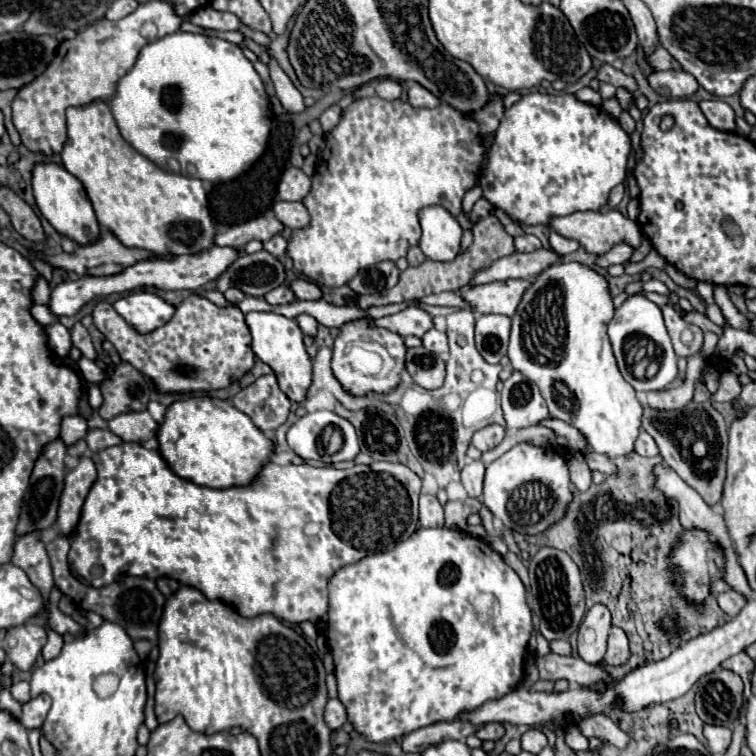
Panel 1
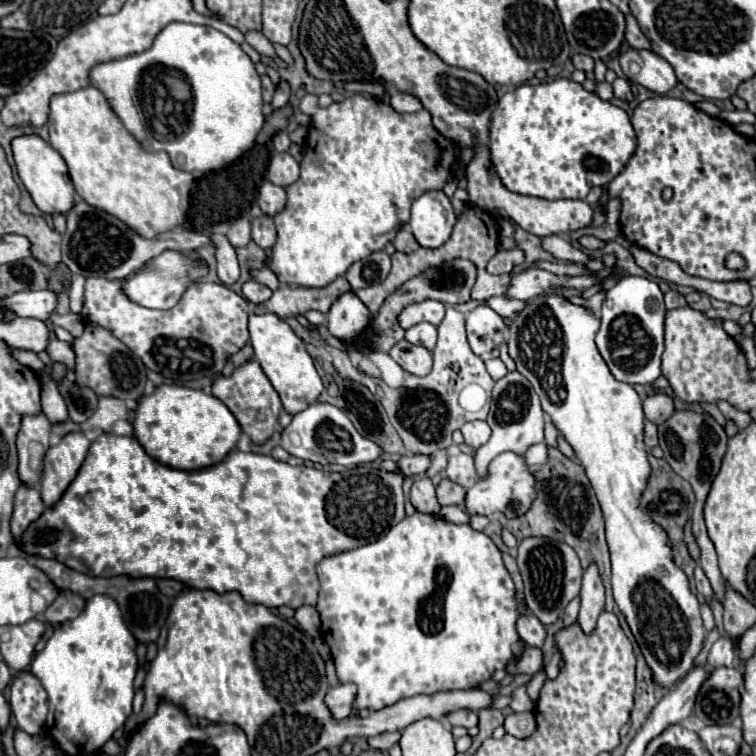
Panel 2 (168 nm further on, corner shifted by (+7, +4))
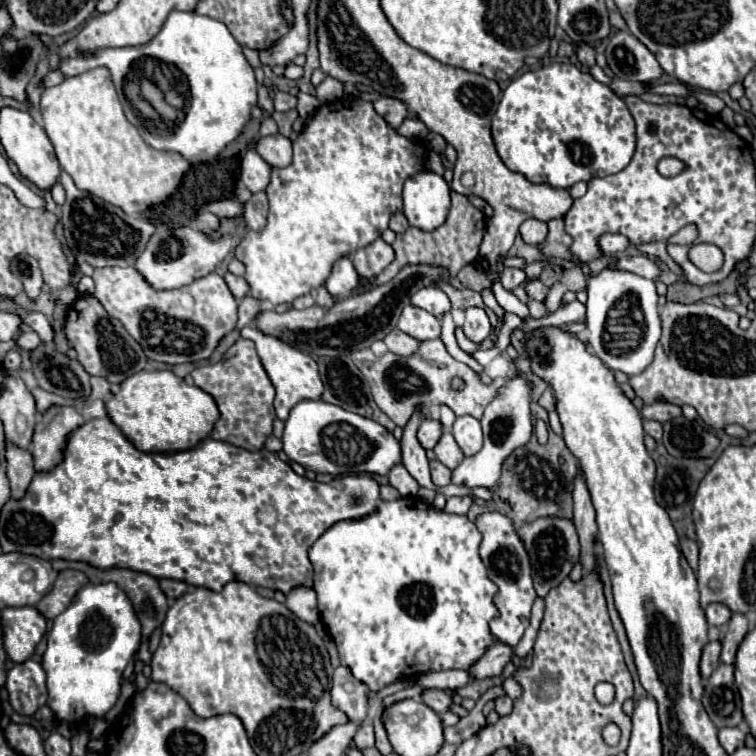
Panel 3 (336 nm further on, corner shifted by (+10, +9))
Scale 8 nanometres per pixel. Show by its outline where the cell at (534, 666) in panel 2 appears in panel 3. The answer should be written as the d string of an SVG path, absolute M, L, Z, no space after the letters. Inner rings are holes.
M494 642L486 648L482 658L478 658L470 668L468 674L474 678L490 678L490 676L500 676L502 668L510 662L514 648L502 646L502 642Z

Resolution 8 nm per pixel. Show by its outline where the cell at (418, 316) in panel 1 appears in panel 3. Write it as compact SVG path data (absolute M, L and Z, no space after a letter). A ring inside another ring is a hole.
M436 286L420 288L420 292L416 292L410 302L412 302L414 306L418 306L418 308L428 310L430 314L434 314L434 316L438 316L438 318L450 310L450 300L448 300L448 296L446 296L440 288L436 288Z

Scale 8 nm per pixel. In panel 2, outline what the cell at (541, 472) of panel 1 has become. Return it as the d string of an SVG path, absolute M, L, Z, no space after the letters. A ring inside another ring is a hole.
M501 453L497 455L487 469L487 477L479 479L469 491L467 491L467 513L469 515L493 515L493 513L503 513L505 517L513 519L513 517L521 517L525 515L533 501L537 499L537 487L535 487L535 475L529 469L529 465L525 463L523 455L517 453Z

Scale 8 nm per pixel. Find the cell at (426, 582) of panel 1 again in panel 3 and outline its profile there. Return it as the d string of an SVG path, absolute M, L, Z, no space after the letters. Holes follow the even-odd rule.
M398 498L392 502L380 502L372 514L368 514L360 520L340 520L336 524L332 524L312 544L310 562L314 566L314 590L318 594L320 618L326 624L330 636L334 638L334 642L338 646L342 664L350 666L354 678L366 682L372 692L378 692L380 688L400 680L404 674L418 676L418 674L424 674L430 670L450 670L450 668L468 670L482 656L482 650L486 650L486 646L490 646L494 642L488 622L494 618L494 614L498 614L498 610L494 610L494 602L492 602L492 598L496 594L496 586L486 578L486 570L484 570L480 554L478 554L480 540L482 540L482 534L478 534L478 528L466 516L446 514L446 512L436 510L434 506L426 504L420 498Z

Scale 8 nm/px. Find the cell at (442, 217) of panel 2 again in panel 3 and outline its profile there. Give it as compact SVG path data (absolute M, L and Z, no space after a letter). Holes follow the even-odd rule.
M418 172L404 182L402 212L410 226L420 230L436 230L450 210L450 186L434 172Z

